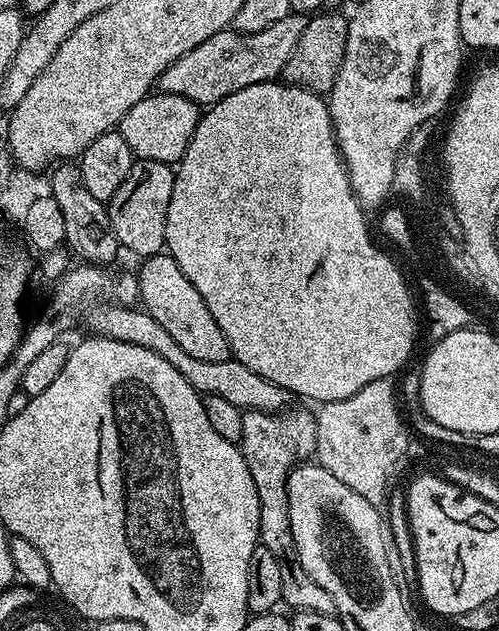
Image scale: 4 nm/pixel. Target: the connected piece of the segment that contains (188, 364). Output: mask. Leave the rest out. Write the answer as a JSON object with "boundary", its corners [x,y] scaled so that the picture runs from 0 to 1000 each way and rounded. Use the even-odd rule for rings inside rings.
{"boundary":[[[204,480],[182,488],[176,496],[182,529],[198,534],[222,534],[240,544],[273,544],[273,550],[297,550],[297,556],[321,563],[321,569],[337,569],[395,623],[413,629],[441,626],[441,632],[457,632],[481,650],[529,651],[531,655],[563,655],[579,650],[585,642],[585,624],[569,613],[529,601],[529,594],[513,594],[513,588],[497,588],[489,575],[467,569],[443,572],[441,575],[415,575],[411,569],[393,569],[345,537],[345,529],[337,526],[325,513],[313,512],[305,499],[283,487],[259,487],[234,480]],[[583,635],[583,637],[581,637]]]}

